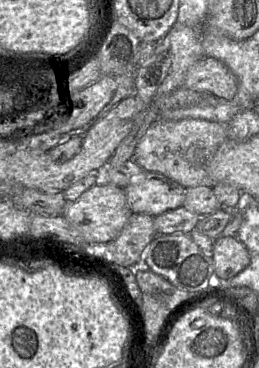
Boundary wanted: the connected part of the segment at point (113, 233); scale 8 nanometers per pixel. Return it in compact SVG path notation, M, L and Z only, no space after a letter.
M99 182L83 192L77 200L66 202L62 215L87 242L108 243L121 233L131 214L124 188Z

